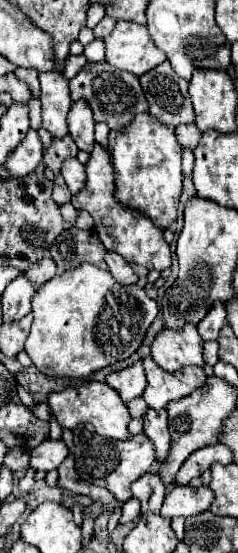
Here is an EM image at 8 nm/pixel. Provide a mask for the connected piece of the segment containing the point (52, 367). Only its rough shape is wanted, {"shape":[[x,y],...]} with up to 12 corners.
{"shape":[[94,264],[32,296],[26,354],[88,378],[142,344],[158,306]]}

